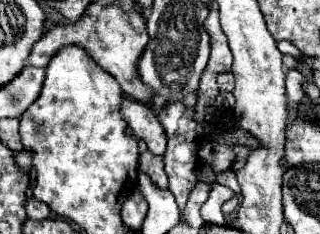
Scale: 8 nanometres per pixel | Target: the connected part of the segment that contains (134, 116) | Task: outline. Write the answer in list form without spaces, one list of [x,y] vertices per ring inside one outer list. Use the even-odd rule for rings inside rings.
[[[126,97],[122,103],[122,115],[128,121],[132,133],[138,139],[146,141],[148,151],[162,157],[162,153],[166,151],[166,133],[152,109],[146,109],[146,105],[140,105],[138,101]]]

